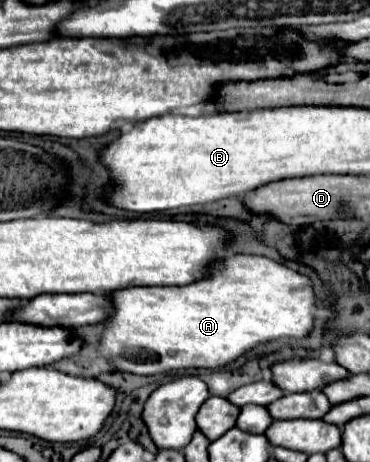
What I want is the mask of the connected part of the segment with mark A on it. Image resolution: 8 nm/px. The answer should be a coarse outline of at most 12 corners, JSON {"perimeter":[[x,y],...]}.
{"perimeter":[[225,256],[113,294],[101,352],[131,374],[223,368],[307,338],[311,280]]}

